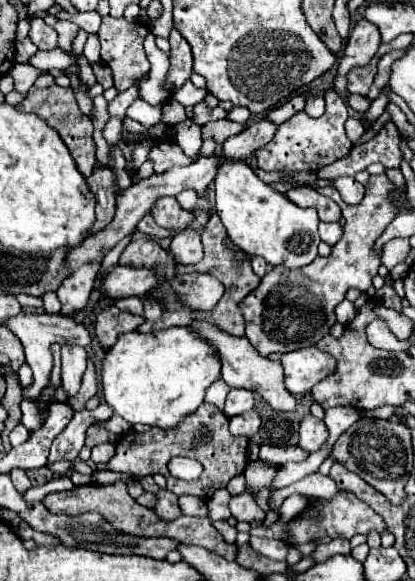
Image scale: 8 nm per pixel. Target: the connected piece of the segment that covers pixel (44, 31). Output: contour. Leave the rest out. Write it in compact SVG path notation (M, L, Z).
M40 16L30 18L30 40L38 46L38 50L52 50L58 46L58 34L52 26L48 26Z

